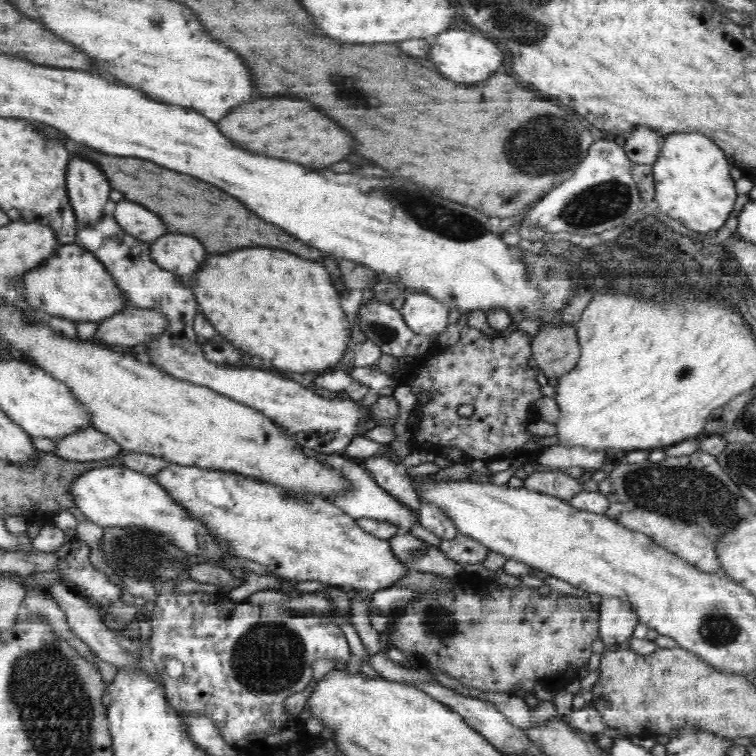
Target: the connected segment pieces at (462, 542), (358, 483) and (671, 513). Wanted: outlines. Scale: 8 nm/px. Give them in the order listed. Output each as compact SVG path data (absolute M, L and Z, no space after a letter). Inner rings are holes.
M462 534L452 540L443 539L440 549L449 557L450 561L463 565L482 563L486 558L486 554L490 552L490 549L478 540Z
M314 454L318 457L318 461L326 461L326 465L334 466L338 473L344 473L348 478L349 484L353 487L350 492L346 492L346 496L338 496L337 499L332 499L330 502L342 512L349 514L355 521L359 518L372 518L372 520L381 520L382 522L390 522L400 530L400 534L410 533L410 530L418 524L418 517L412 508L408 508L401 504L398 500L390 497L388 492L384 492L382 488L374 481L374 478L359 464L354 464L346 458L342 458L340 454Z
M697 451L690 456L668 456L658 464L650 461L636 464L640 466L642 482L614 480L612 464L614 461L609 461L607 465L610 474L598 483L598 491L610 503L605 512L608 518L630 530L649 536L658 546L704 573L724 574L717 557L717 540L729 528L735 527L742 518L748 516L754 507L748 505L738 486L724 474L716 457Z

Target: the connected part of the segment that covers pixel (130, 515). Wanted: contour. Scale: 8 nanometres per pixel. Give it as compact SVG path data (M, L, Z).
M102 466L77 476L72 484L74 505L89 521L100 527L144 527L154 531L154 534L162 535L167 542L174 543L174 546L186 554L216 560L230 556L225 544L219 544L206 526L193 516L188 516L180 503L170 497L164 485L158 484L152 476L146 476L146 473L123 466Z

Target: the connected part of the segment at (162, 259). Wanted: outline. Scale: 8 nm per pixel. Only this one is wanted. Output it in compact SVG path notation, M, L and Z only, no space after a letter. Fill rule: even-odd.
M178 233L163 234L149 243L149 245L151 246L151 256L153 261L156 264L159 264L160 268L164 268L167 271L178 275L186 285L189 285L193 276L201 270L202 266L204 266L204 258L206 258L206 255L210 255L205 249L205 245L203 245L197 238Z

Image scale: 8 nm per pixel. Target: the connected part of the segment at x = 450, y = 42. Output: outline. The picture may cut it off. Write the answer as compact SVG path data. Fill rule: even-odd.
M450 29L450 32L442 32L442 36L434 36L430 40L432 42L426 58L448 80L454 80L460 84L476 84L476 82L488 80L502 66L502 60L504 60L502 50L492 40L484 38L482 34L472 34L468 30Z

